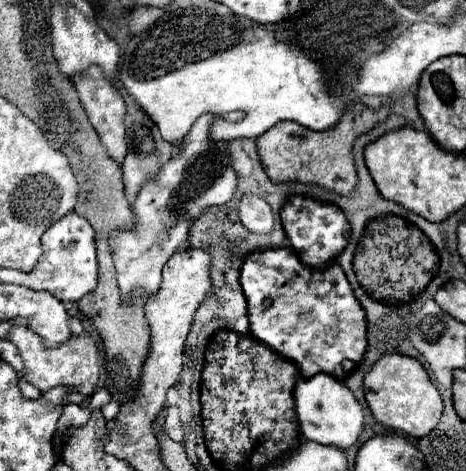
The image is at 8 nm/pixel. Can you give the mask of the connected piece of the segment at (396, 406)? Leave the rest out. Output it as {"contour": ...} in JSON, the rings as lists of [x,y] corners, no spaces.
{"contour":[[[398,352],[382,356],[372,364],[372,368],[364,376],[364,392],[366,402],[378,422],[414,438],[430,434],[440,422],[444,410],[442,396],[438,388],[430,382],[424,366],[416,358]]]}

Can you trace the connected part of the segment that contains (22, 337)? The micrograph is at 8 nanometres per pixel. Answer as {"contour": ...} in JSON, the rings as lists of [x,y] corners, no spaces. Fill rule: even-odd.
{"contour":[[[16,326],[10,330],[8,340],[12,340],[20,348],[26,378],[40,392],[48,392],[50,388],[58,386],[58,384],[74,386],[80,390],[80,394],[92,394],[94,392],[98,376],[100,376],[100,366],[98,366],[98,348],[96,348],[90,334],[72,336],[68,342],[64,342],[58,348],[44,348],[42,338],[36,332],[32,332],[26,326]]]}

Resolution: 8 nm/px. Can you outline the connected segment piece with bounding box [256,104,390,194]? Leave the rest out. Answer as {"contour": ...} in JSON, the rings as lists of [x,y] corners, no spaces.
{"contour":[[[348,104],[344,116],[340,116],[340,124],[336,124],[336,128],[328,128],[328,132],[316,132],[292,122],[276,124],[264,132],[264,136],[256,138],[260,162],[274,182],[300,180],[306,184],[320,184],[322,188],[334,190],[338,194],[350,194],[356,186],[352,144],[360,134],[384,122],[388,114],[390,108],[378,108],[372,112],[372,108],[364,108],[364,104]]]}

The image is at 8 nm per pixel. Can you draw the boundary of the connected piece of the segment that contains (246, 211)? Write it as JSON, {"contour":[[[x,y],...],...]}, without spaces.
{"contour":[[[244,194],[238,202],[238,212],[244,228],[248,228],[250,232],[266,234],[274,226],[270,204],[256,194]]]}

